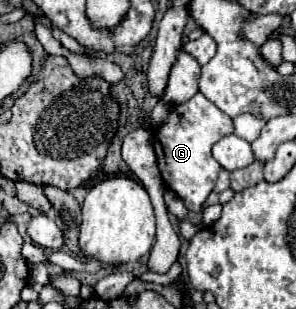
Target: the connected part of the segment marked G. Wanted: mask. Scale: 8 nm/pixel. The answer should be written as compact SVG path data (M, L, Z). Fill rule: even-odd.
M197 92L189 102L171 108L159 126L153 124L149 114L139 114L137 120L141 128L153 130L153 148L167 188L171 188L185 202L189 212L203 210L203 202L211 194L221 170L219 162L211 154L211 148L221 138L233 134L233 120L211 104L201 92Z

